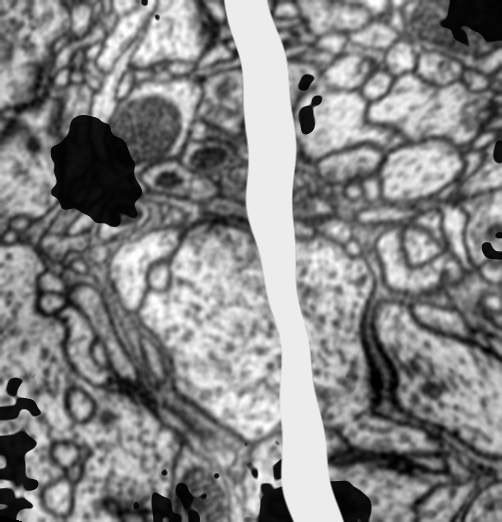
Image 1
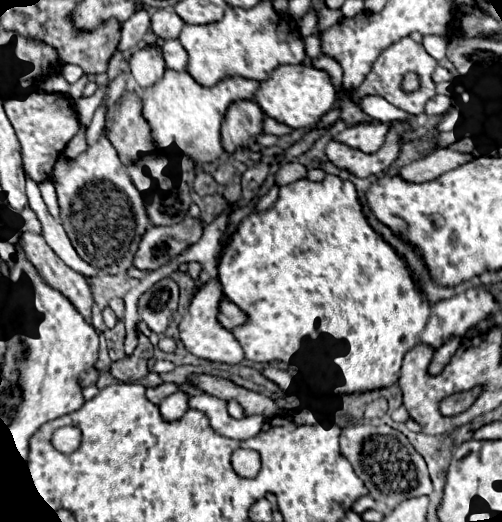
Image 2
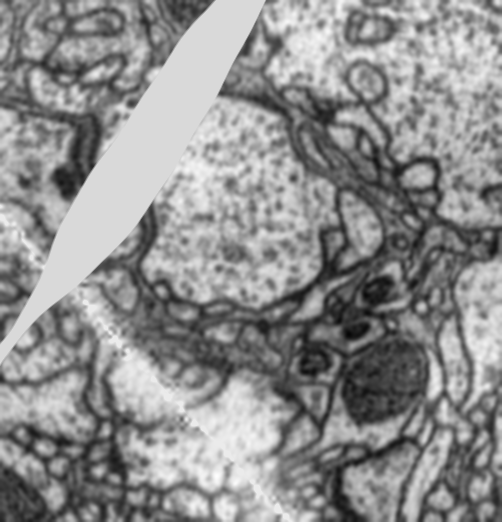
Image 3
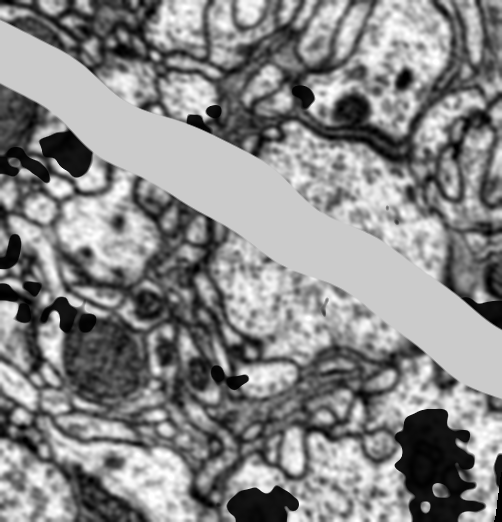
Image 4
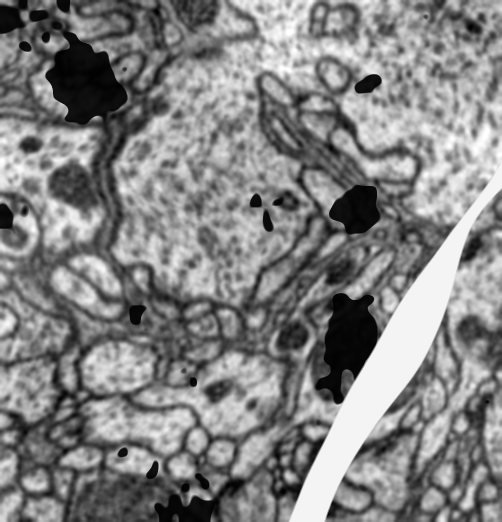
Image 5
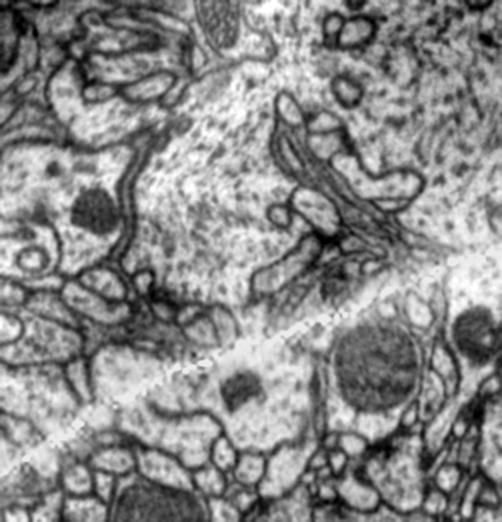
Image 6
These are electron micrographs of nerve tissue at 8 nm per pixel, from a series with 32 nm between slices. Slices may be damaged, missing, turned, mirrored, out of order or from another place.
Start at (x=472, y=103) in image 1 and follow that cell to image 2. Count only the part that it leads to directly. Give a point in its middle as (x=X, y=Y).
(x=251, y=39)

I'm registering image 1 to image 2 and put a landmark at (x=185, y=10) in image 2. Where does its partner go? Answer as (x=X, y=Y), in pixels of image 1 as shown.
(x=424, y=62)

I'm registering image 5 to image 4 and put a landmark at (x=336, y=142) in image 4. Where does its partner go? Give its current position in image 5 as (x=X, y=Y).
(x=117, y=197)

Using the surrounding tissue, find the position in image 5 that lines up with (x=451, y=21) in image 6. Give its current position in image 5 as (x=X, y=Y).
(x=432, y=6)

